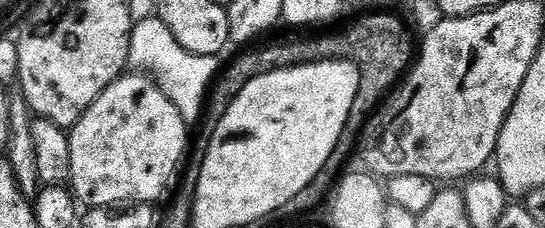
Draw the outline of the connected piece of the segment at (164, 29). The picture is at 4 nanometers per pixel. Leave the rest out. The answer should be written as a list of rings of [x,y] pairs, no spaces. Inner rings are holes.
[[[158,18],[136,23],[131,29],[130,67],[136,73],[150,76],[163,89],[188,126],[195,126],[203,112],[203,99],[207,96],[211,79],[219,72],[219,63],[220,57],[198,56],[185,50],[185,46],[181,46],[181,42],[173,38],[169,26],[165,26],[165,22]]]

